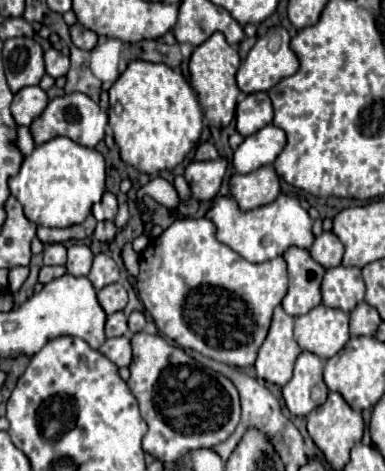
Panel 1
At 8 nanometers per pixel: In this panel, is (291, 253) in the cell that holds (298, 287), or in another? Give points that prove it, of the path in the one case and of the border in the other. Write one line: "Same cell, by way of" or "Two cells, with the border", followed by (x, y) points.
Same cell, by way of (298, 271)

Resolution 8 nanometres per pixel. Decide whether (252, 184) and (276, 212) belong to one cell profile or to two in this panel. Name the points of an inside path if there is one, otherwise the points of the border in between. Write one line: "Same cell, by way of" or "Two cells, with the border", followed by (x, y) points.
Two cells, with the border (229, 195), (244, 212), (247, 212), (248, 210), (254, 210), (254, 208), (271, 204), (281, 193)

